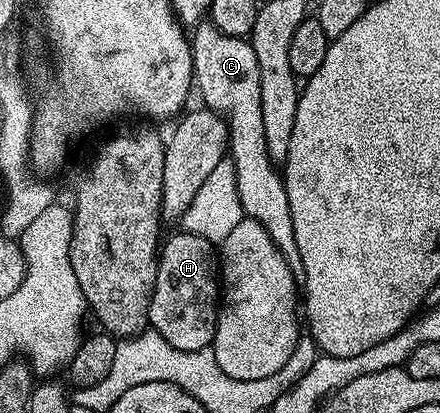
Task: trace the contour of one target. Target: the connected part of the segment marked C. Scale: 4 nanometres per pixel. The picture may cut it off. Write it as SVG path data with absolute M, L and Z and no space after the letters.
M204 20L194 27L189 41L194 89L197 94L199 90L203 97L202 105L223 117L227 124L229 160L237 176L237 200L241 200L243 213L246 217L257 220L257 224L261 224L261 228L265 228L265 232L273 236L273 244L277 244L281 256L285 256L295 279L302 279L301 252L297 252L297 236L293 236L293 212L289 212L289 196L283 183L283 175L269 156L269 148L265 144L265 123L261 121L261 68L257 68L257 52L253 52L247 38L225 36L210 20Z

